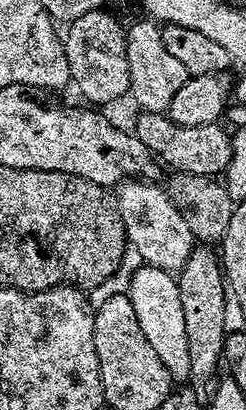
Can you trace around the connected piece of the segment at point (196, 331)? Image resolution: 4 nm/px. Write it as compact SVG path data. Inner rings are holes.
M208 246L193 247L190 258L186 258L186 266L178 274L180 293L182 294L182 315L186 321L186 346L190 346L190 384L196 388L213 387L218 373L222 368L222 357L224 354L224 337L226 335L226 277L219 255L212 253L213 249Z

